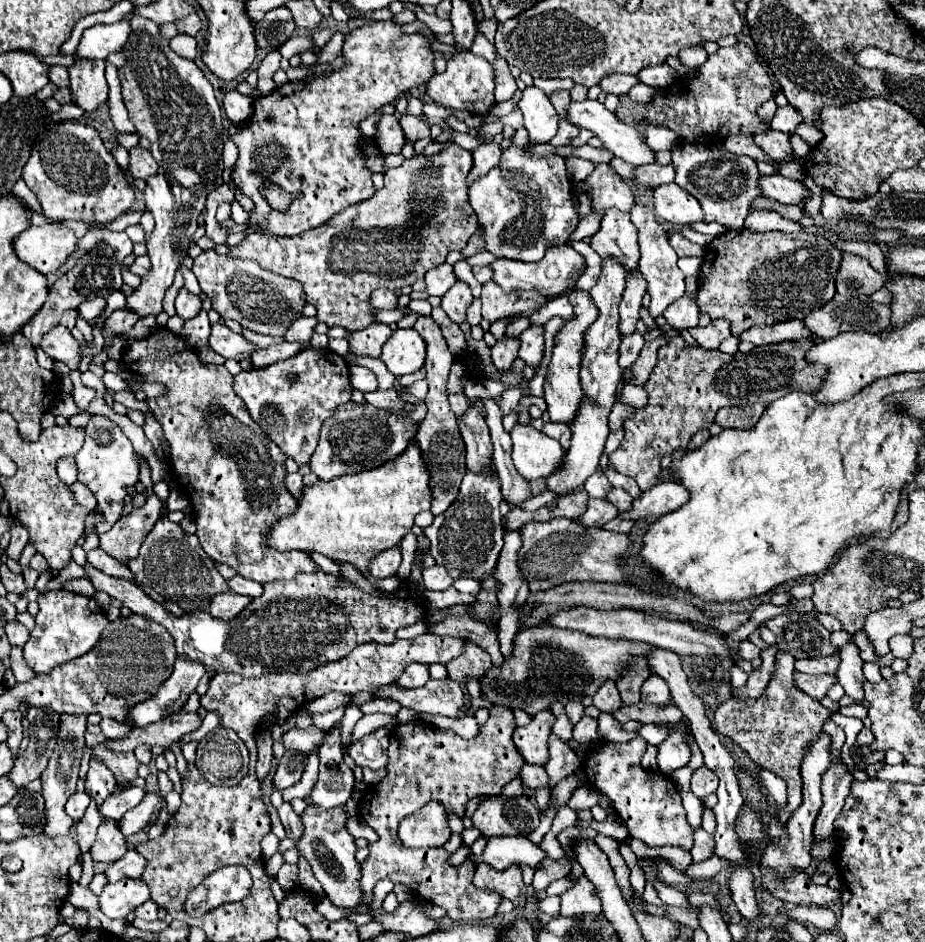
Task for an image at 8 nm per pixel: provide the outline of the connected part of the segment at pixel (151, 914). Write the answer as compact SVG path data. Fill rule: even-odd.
M147 900L145 904L141 904L137 910L135 910L135 918L143 918L143 920L157 920L157 904Z

